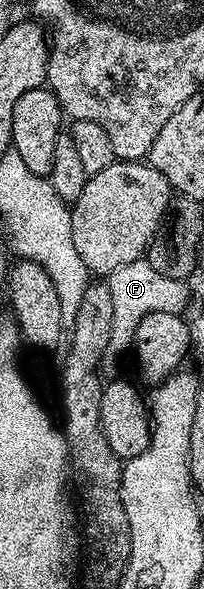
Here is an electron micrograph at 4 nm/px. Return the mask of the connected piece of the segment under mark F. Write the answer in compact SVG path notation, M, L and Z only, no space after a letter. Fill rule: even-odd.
M146 259L130 262L116 269L106 277L114 304L113 328L110 329L110 342L103 350L103 361L100 366L101 376L111 381L119 376L118 359L131 348L133 335L138 321L150 312L174 312L181 314L188 301L188 286L183 280L168 278L158 273Z

